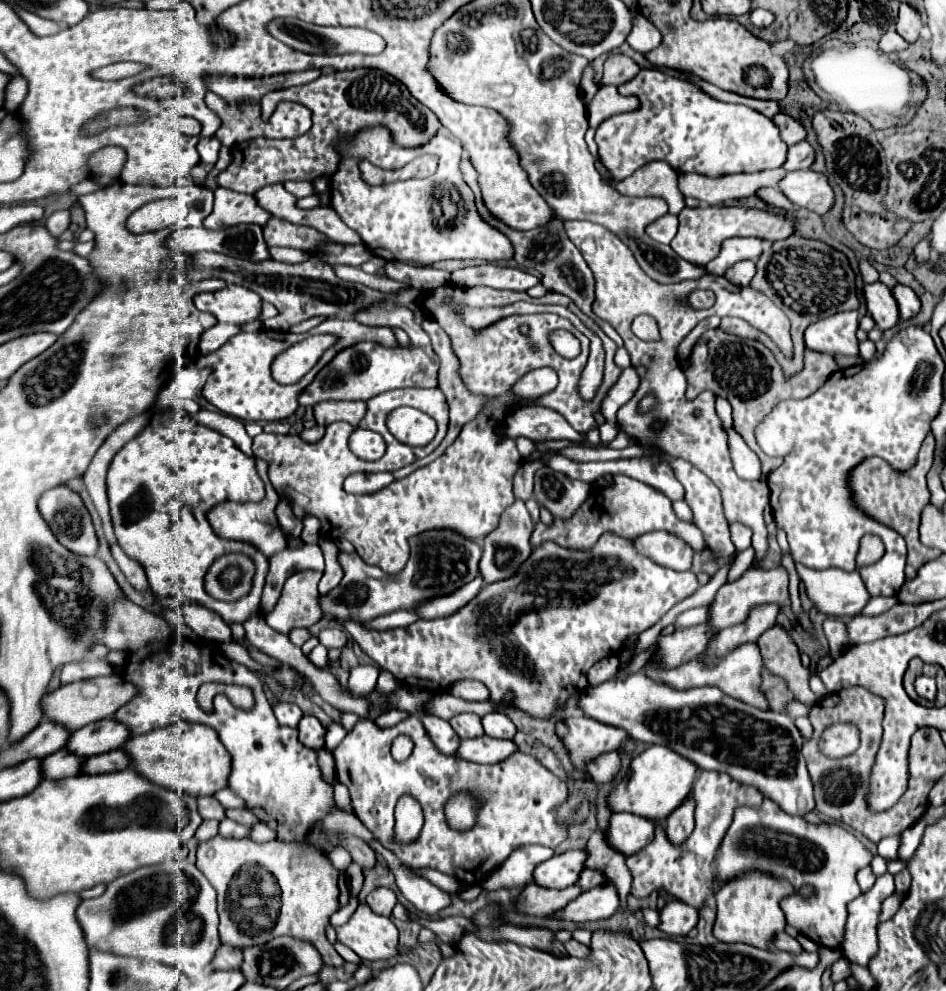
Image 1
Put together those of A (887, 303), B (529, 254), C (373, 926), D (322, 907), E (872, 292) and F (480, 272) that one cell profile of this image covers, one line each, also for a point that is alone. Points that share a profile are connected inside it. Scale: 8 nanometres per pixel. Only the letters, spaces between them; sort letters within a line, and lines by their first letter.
A E
B
C
D
F

